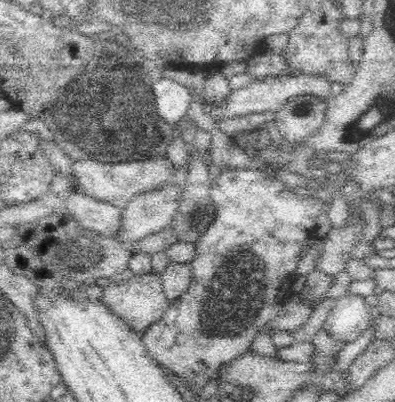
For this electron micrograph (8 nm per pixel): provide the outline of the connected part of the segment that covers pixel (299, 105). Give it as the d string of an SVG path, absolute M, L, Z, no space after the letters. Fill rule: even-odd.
M298 96L275 112L274 124L285 141L303 141L306 134L318 128L326 105L327 100L315 96Z

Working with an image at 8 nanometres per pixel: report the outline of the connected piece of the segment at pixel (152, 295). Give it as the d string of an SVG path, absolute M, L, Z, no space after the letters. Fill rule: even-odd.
M156 273L135 274L130 280L113 282L104 287L100 303L110 309L114 317L122 319L134 332L143 333L166 312L170 303L165 297L161 278Z

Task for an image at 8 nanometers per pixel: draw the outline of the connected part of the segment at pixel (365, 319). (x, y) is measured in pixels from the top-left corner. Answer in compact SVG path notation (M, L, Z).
M348 293L336 301L322 329L342 344L351 343L364 334L372 316L374 310L364 297Z

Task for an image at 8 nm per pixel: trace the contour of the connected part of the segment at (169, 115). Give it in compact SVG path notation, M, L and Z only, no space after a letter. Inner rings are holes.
M155 77L152 81L154 104L162 119L175 126L187 117L192 88L170 77Z

